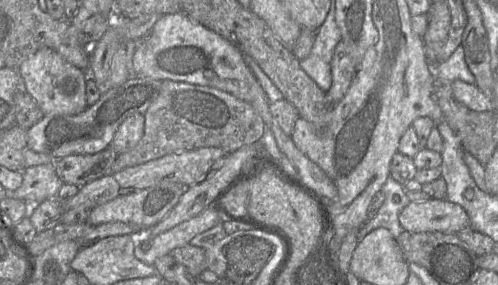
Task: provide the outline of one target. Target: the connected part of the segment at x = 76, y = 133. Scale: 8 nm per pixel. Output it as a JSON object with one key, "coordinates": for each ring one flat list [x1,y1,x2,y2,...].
{"coordinates":[[131,77,124,84,108,88,99,100,76,115,44,115,27,130,27,148,51,156,54,160,75,154,95,154,111,145,121,123,131,115,142,114,158,97,161,81]]}

